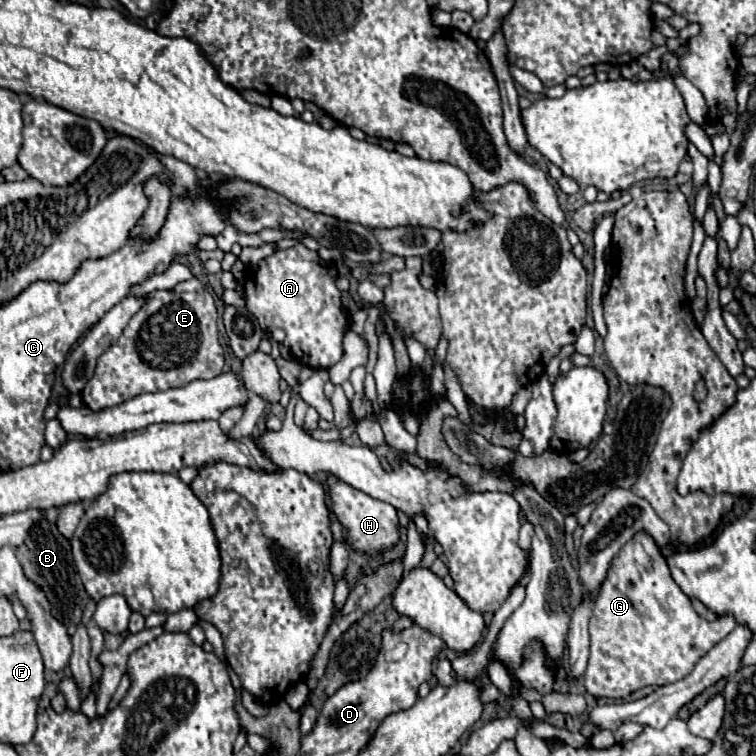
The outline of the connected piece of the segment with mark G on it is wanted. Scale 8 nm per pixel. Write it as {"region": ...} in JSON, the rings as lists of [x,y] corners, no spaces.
{"region":[[[639,531],[613,557],[595,599],[589,623],[591,655],[583,675],[585,689],[595,699],[625,699],[645,685],[681,681],[735,625],[733,615],[719,615],[715,621],[699,617],[691,599],[671,579],[671,571],[655,539]]]}

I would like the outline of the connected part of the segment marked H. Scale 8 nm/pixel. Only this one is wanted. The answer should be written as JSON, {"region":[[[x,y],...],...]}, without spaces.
{"region":[[[327,475],[325,485],[329,489],[331,511],[337,515],[339,523],[345,527],[345,541],[355,551],[365,553],[365,555],[375,555],[375,553],[383,553],[385,549],[391,549],[399,541],[401,527],[399,527],[399,519],[397,519],[397,509],[393,505],[373,499],[373,497],[365,495],[363,491],[357,491],[355,487],[347,485],[345,481],[337,479],[335,475]]]}

